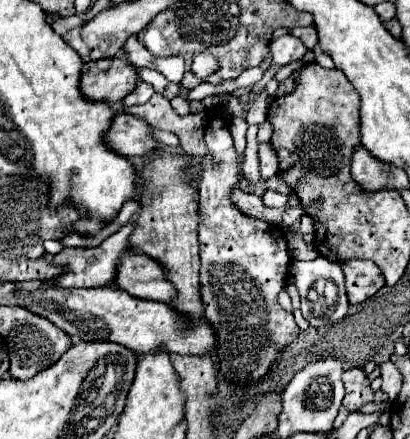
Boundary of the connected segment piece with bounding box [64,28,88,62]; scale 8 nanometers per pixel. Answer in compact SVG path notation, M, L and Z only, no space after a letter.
M72 28L72 30L68 30L66 34L64 34L64 40L82 56L82 60L86 62L88 60L88 48L86 48L86 44L82 42L82 38L80 38L80 28Z

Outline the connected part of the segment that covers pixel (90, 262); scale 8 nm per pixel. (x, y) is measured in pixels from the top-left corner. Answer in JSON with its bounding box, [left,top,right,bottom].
[40,222,136,288]

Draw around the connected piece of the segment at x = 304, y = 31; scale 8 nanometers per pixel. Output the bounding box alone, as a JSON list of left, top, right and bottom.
[290,26,318,50]

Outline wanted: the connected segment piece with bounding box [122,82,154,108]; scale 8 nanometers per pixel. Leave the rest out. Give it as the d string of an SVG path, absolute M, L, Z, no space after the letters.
M138 82L136 88L134 88L122 102L124 102L126 108L138 106L138 104L146 104L152 94L154 94L154 88L152 88L152 86L148 86L148 84L144 84L144 82Z

